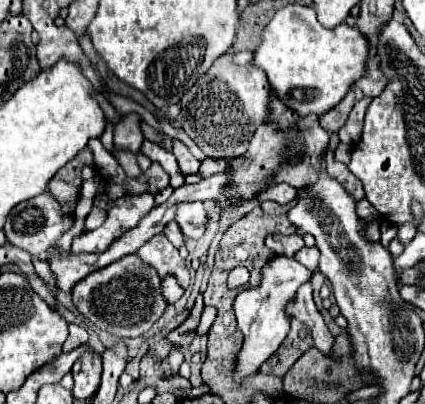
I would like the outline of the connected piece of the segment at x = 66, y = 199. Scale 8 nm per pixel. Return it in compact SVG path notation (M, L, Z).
M88 148L72 158L72 162L66 164L62 170L58 170L58 174L48 184L48 194L52 194L60 202L64 214L72 214L78 200L78 190L82 184L80 170L84 164L92 164L92 152Z

